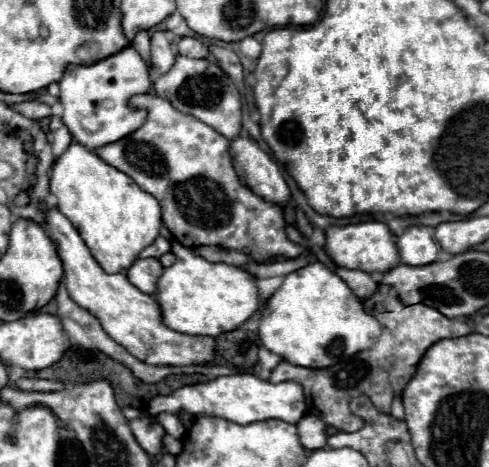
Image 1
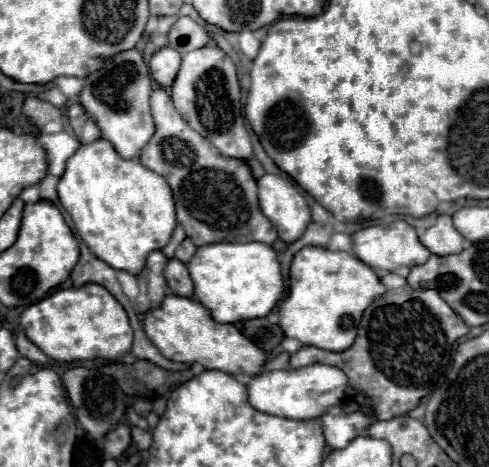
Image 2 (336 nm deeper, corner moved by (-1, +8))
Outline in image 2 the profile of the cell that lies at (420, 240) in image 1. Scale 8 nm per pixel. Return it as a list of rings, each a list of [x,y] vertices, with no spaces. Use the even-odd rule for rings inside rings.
[[[445,214],[437,216],[437,222],[431,228],[427,228],[419,236],[419,240],[431,254],[437,254],[437,256],[463,250],[463,236],[453,228],[451,216],[445,216]]]

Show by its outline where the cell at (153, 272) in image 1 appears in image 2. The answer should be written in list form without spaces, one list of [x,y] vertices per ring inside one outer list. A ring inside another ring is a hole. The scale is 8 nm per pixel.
[[[171,258],[167,260],[167,266],[165,266],[165,280],[167,280],[167,286],[173,294],[177,296],[185,296],[185,298],[191,298],[193,296],[193,282],[189,278],[189,272],[185,268],[183,262],[179,262],[177,258]]]

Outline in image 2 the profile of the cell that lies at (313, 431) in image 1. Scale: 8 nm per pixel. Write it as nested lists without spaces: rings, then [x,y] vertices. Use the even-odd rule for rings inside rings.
[[[331,406],[323,416],[321,416],[321,424],[323,424],[323,434],[325,440],[331,448],[345,448],[355,436],[359,436],[369,424],[373,422],[373,418],[365,416],[363,412],[353,412],[347,414],[341,406]]]

